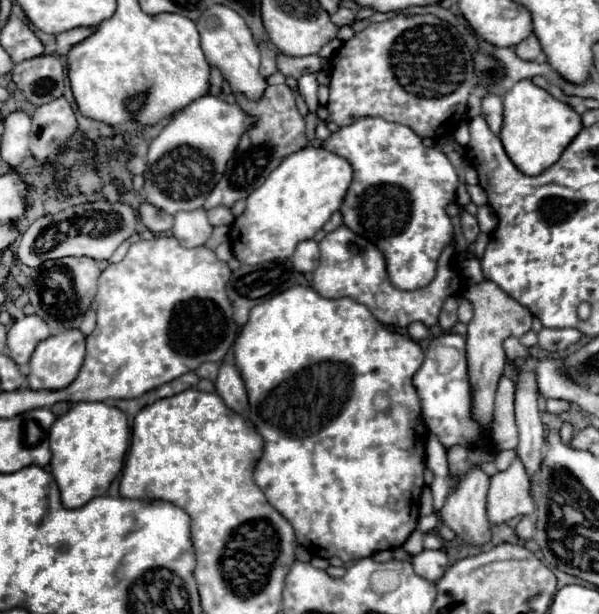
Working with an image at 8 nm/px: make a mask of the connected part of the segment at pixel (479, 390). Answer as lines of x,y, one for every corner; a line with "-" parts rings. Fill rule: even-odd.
485,279
481,283
469,285
465,291
465,299
473,305
473,319
469,321
469,333
467,333
467,363
469,363
469,381
473,387
473,415
483,425
483,429
491,431
491,419
493,419
493,399
495,399
495,387
503,375
505,367
505,355
501,355
503,341
507,337
521,337
531,329
533,315
511,299
505,291
501,291
493,281

